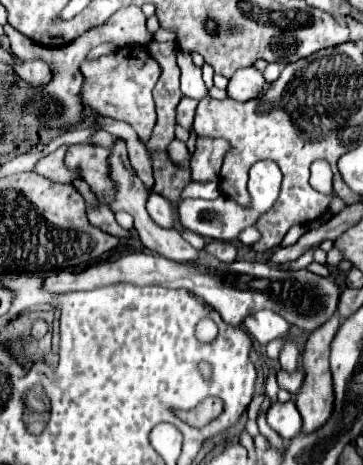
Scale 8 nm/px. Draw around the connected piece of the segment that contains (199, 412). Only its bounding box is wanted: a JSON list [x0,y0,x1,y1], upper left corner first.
[176,398,224,426]

